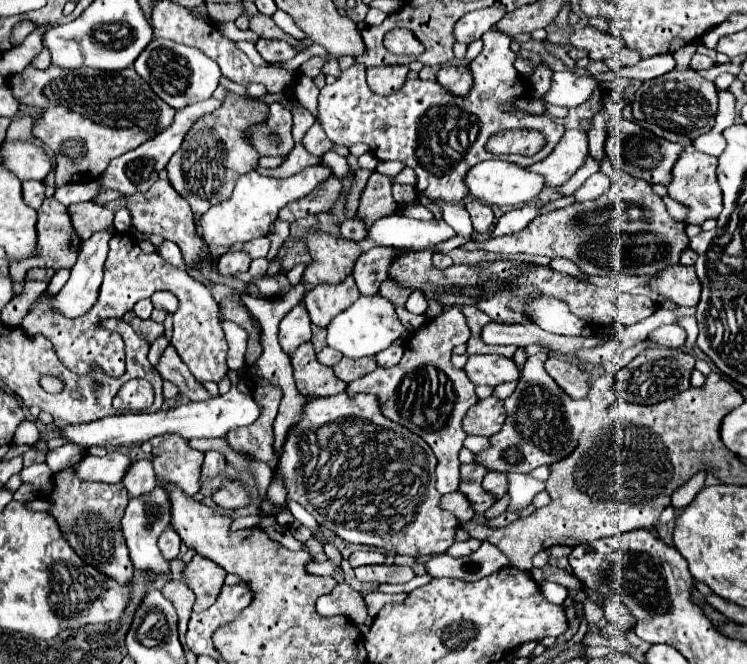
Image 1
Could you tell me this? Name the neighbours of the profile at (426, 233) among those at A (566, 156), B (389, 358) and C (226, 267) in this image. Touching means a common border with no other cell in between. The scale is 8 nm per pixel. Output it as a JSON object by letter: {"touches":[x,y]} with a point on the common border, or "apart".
{"A":"apart","B":"apart","C":"apart"}

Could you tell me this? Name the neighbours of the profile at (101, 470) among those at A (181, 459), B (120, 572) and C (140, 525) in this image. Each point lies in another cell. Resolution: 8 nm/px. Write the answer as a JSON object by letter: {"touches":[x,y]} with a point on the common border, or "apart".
{"A":"apart","B":{"touches":[91,481]},"C":"apart"}

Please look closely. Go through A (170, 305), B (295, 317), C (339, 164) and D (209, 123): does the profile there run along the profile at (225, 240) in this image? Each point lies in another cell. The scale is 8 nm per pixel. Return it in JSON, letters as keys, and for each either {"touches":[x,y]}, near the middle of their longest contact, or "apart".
{"A":"apart","B":"apart","C":{"touches":[330,169]},"D":{"touches":[242,175]}}

